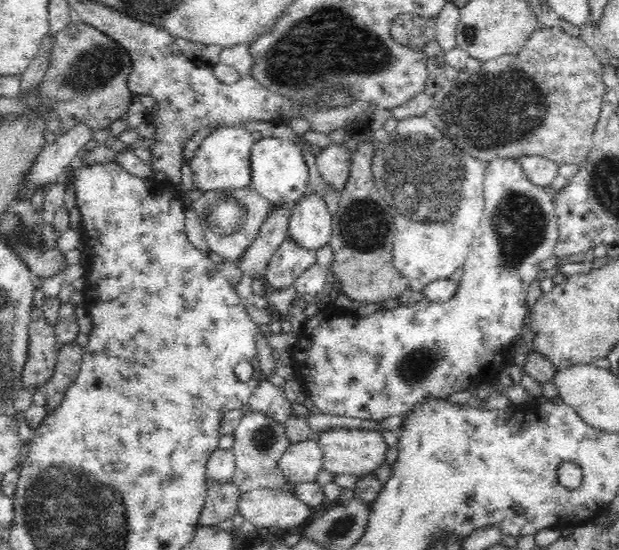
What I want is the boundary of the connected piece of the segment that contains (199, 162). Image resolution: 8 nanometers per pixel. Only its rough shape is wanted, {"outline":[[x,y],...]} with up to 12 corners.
{"outline":[[221,127],[189,164],[206,193],[252,186],[256,140]]}

